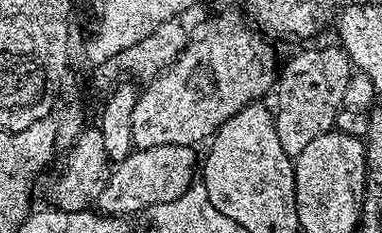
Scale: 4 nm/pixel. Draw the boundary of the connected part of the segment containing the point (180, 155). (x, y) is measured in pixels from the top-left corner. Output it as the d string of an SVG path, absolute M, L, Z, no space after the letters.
M156 146L154 147L152 154L153 157L158 157L158 162L150 163L150 162L138 162L139 155L137 153L130 153L129 156L124 159L124 161L118 165L115 165L113 169L110 171L110 179L108 180L108 184L104 188L104 192L102 193L100 199L100 210L103 214L108 214L111 216L131 216L130 214L138 214L145 211L147 208L152 206L159 206L160 204L168 204L172 200L176 200L179 198L184 191L187 190L191 186L191 184L195 181L196 178L196 162L194 166L194 153L196 153L195 147L193 146Z

